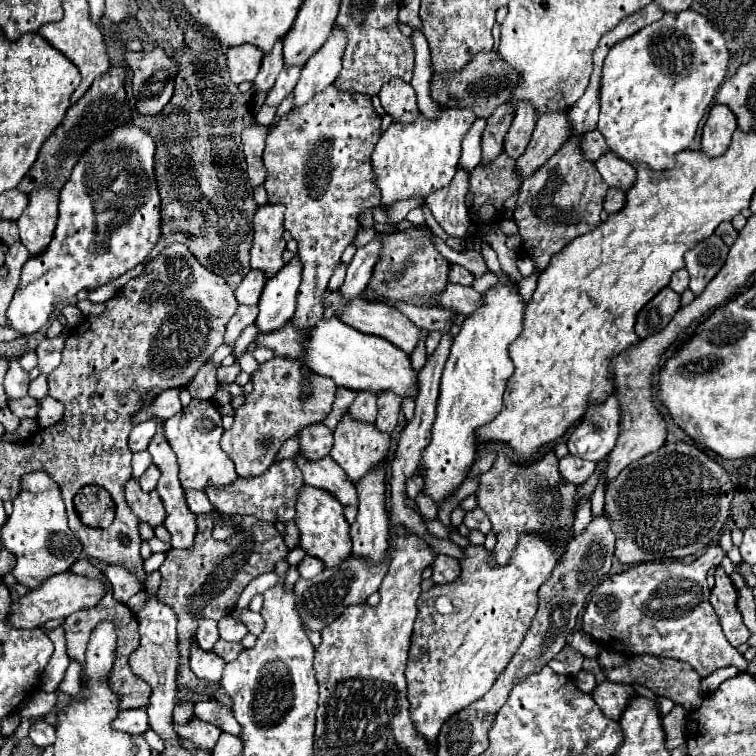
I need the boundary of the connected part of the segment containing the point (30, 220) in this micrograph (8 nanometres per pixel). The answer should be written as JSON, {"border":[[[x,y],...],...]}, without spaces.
{"border":[[[43,187],[29,195],[29,205],[19,217],[19,237],[29,255],[41,255],[53,239],[57,227],[59,193],[53,187]]]}

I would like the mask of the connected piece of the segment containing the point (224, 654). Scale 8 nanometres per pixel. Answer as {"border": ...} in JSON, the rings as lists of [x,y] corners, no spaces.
{"border":[[[219,639],[219,641],[215,643],[215,647],[213,647],[213,653],[219,655],[221,659],[225,659],[225,661],[235,661],[243,649],[245,649],[245,647],[243,647],[241,643],[231,643],[231,641]]]}

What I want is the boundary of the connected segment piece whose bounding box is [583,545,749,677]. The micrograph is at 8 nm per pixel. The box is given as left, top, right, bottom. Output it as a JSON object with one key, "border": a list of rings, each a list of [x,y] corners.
{"border":[[[713,545],[693,563],[639,563],[629,571],[605,577],[585,609],[583,631],[597,641],[609,643],[603,647],[625,655],[649,653],[689,663],[701,677],[729,665],[745,673],[749,661],[727,641],[709,603],[705,577],[723,557],[721,547]]]}

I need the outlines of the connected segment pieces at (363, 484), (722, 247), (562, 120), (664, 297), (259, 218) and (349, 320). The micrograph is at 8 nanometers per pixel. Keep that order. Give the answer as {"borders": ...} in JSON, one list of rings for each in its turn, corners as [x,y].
{"borders":[[[[379,463],[367,473],[361,481],[355,483],[359,495],[359,515],[351,525],[351,539],[353,539],[353,553],[361,557],[369,557],[373,561],[381,561],[387,551],[387,531],[389,531],[389,513],[385,509],[385,465]]],[[[717,235],[699,241],[691,251],[685,253],[685,263],[687,263],[685,267],[691,275],[689,289],[695,295],[701,295],[707,283],[719,273],[719,269],[725,265],[727,253],[729,247]]],[[[551,111],[537,121],[531,143],[525,153],[517,159],[517,171],[521,179],[529,177],[537,167],[541,167],[559,147],[569,139],[571,123],[567,123],[567,111]]],[[[663,287],[637,315],[635,331],[641,339],[655,335],[667,327],[667,323],[673,319],[677,309],[681,307],[681,295],[671,291],[671,287]]],[[[261,205],[253,217],[253,247],[251,247],[251,267],[261,269],[267,277],[273,277],[285,263],[281,259],[285,251],[283,239],[283,205]]],[[[325,289],[323,293],[323,309],[333,307],[333,313],[337,319],[341,319],[343,323],[347,323],[349,327],[361,331],[361,333],[369,333],[369,335],[377,335],[383,337],[387,341],[391,341],[395,347],[399,347],[405,353],[411,353],[417,339],[419,339],[419,329],[399,311],[395,311],[393,307],[385,305],[385,303],[371,303],[369,299],[363,299],[363,295],[355,297],[355,299],[343,299],[343,295],[339,295],[339,291],[331,291]]]]}

